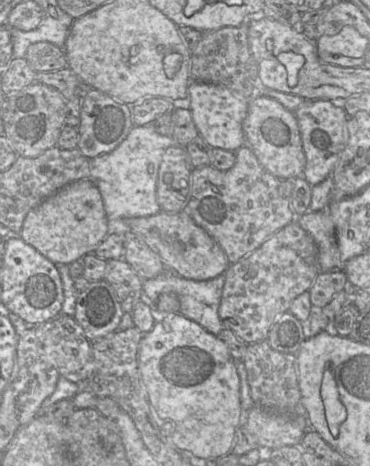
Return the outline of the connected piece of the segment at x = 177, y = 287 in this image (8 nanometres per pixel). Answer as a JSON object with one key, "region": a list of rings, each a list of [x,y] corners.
{"region":[[[167,268],[158,276],[143,280],[143,297],[141,301],[151,306],[156,303],[161,294],[167,292],[175,293],[180,302],[179,313],[217,336],[224,329],[218,315],[224,283],[224,275],[209,280],[196,281],[181,277]]]}

